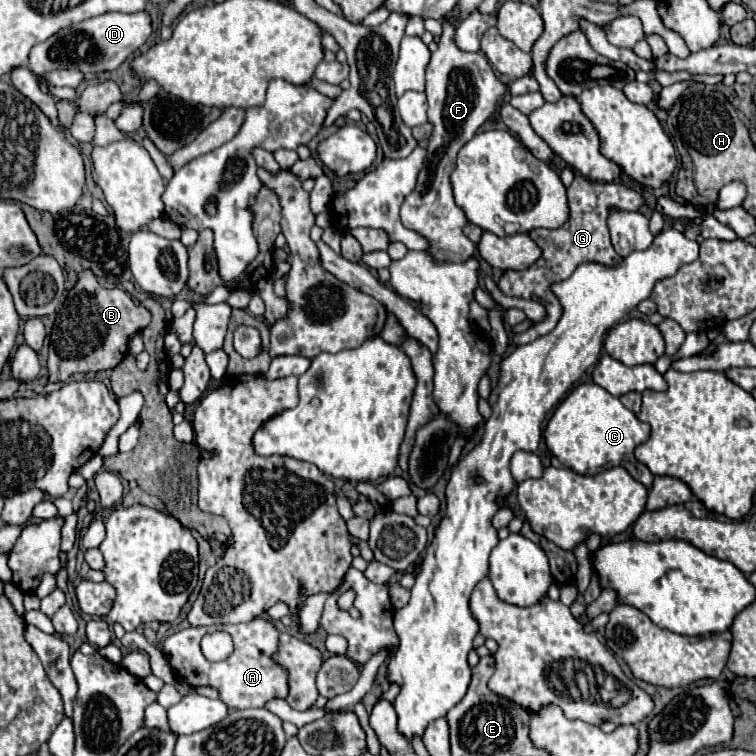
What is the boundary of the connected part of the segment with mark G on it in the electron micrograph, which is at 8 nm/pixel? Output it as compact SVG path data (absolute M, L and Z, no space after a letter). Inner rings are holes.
M576 175L574 183L568 187L568 201L570 201L570 219L558 227L558 229L532 229L528 235L532 237L532 241L542 249L542 257L530 265L528 269L522 271L504 271L504 275L498 281L498 287L504 295L510 297L522 297L522 299L534 299L548 304L548 320L533 324L527 331L521 334L515 334L513 342L516 345L524 345L536 340L542 335L548 334L558 323L560 315L562 315L562 307L556 299L556 295L552 295L550 285L564 281L572 275L572 271L580 265L580 263L602 263L608 267L616 267L622 257L614 251L612 243L610 243L610 233L608 233L608 209L612 205L626 209L626 211L638 211L644 203L644 197L640 191L634 191L626 185L620 183L596 183L590 181L582 175ZM538 293L546 293L548 301L538 299Z

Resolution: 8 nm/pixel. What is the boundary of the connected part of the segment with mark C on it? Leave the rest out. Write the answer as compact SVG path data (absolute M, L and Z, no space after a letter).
M582 383L574 387L556 407L544 431L548 449L566 469L576 471L578 475L594 475L620 465L638 477L644 485L648 485L648 479L654 477L644 463L634 459L634 449L648 437L650 425L638 421L638 417L626 409L618 397L610 395L596 383Z

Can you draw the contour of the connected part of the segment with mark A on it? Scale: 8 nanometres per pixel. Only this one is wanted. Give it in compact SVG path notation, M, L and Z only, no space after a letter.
M252 619L248 623L220 625L216 629L228 631L234 639L234 653L230 659L220 663L210 663L200 651L200 639L206 635L206 627L186 627L164 639L162 653L166 655L170 667L180 671L178 679L190 687L212 687L218 691L218 697L230 709L248 709L264 707L270 699L286 699L288 695L288 671L276 663L274 653L278 653L280 631L270 619Z

